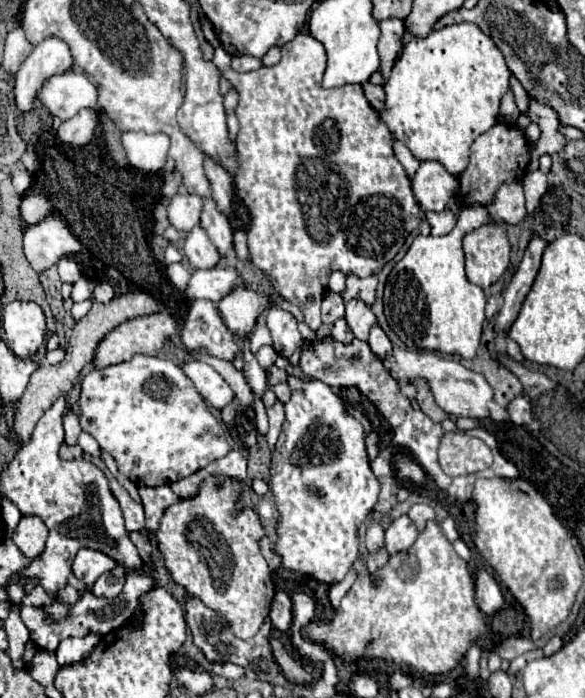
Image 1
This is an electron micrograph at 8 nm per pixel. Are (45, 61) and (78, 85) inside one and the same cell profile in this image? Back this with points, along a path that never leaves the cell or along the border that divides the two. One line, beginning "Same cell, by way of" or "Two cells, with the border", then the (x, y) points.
Two cells, with the border (37, 99), (38, 93), (41, 92), (46, 81), (50, 80), (50, 77), (63, 75), (75, 69)

